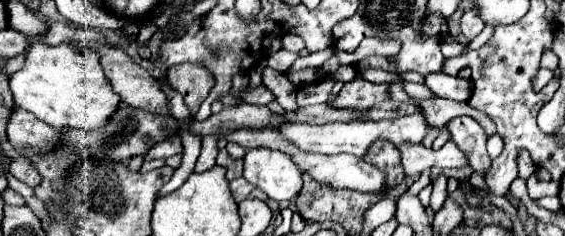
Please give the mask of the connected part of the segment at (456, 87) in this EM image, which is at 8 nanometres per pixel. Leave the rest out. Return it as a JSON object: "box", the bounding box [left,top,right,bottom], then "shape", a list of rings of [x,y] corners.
{"box":[423,73,471,101],"shape":[[[435,73],[435,75],[427,75],[423,85],[435,97],[445,97],[445,99],[453,99],[453,101],[467,101],[471,97],[471,79]]]}

